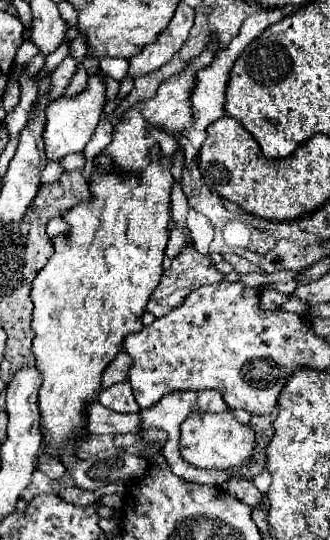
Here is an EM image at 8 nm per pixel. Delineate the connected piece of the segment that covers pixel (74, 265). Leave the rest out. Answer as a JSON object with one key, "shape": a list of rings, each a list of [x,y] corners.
{"shape":[[[212,42],[196,60],[192,60],[192,64],[188,64],[188,68],[180,74],[180,76],[172,76],[170,80],[166,80],[156,96],[152,100],[144,100],[144,104],[136,104],[132,106],[122,118],[120,122],[114,126],[114,134],[112,134],[112,142],[108,144],[108,148],[104,152],[108,152],[108,156],[112,156],[112,160],[116,160],[116,164],[120,164],[120,168],[132,168],[132,172],[144,172],[144,176],[140,180],[136,180],[134,176],[128,180],[120,180],[118,176],[100,176],[100,174],[94,174],[92,176],[92,182],[90,182],[90,188],[92,188],[92,196],[96,196],[96,200],[92,200],[92,204],[80,204],[76,208],[72,208],[72,212],[66,212],[64,214],[64,220],[70,224],[70,236],[64,238],[64,236],[58,236],[58,238],[52,238],[54,242],[54,254],[52,258],[48,260],[48,264],[42,268],[42,272],[38,272],[36,280],[32,282],[32,302],[34,302],[34,318],[32,318],[32,330],[36,332],[34,336],[34,342],[32,342],[32,350],[34,350],[34,356],[36,356],[36,368],[40,370],[42,374],[42,388],[40,388],[40,398],[38,398],[38,408],[40,408],[40,432],[42,432],[42,450],[44,454],[48,456],[56,456],[60,458],[60,450],[70,444],[74,440],[74,448],[78,450],[82,446],[82,442],[90,436],[90,432],[86,430],[88,422],[86,422],[86,410],[88,406],[98,398],[98,392],[100,392],[100,382],[102,382],[102,372],[106,370],[106,366],[116,358],[118,352],[122,352],[122,342],[128,334],[132,332],[140,332],[144,328],[142,324],[142,314],[146,310],[146,302],[150,298],[150,294],[156,290],[156,286],[160,284],[160,276],[162,276],[162,260],[164,260],[164,248],[166,248],[166,242],[168,242],[168,224],[170,224],[170,188],[172,188],[172,174],[170,174],[170,160],[174,156],[176,150],[182,150],[176,142],[176,138],[172,134],[182,134],[186,128],[192,128],[194,124],[194,116],[192,116],[192,102],[190,102],[190,94],[192,94],[192,88],[196,86],[196,72],[200,68],[206,68],[210,66],[210,62],[214,60],[214,54],[216,54],[216,48],[218,44]]]}

